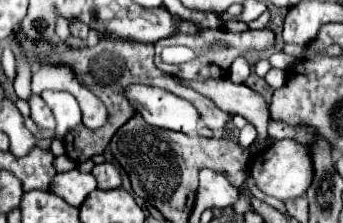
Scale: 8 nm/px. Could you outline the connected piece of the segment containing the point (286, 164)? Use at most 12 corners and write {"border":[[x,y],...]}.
{"border":[[294,139],[256,155],[250,177],[264,195],[302,197],[312,161]]}

